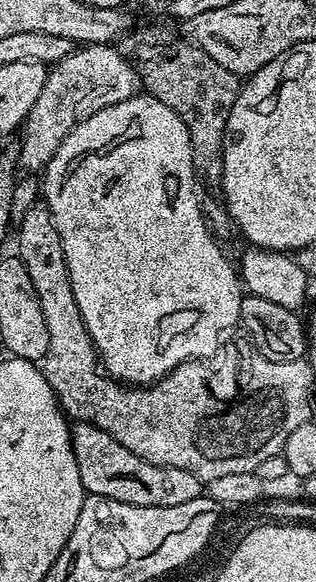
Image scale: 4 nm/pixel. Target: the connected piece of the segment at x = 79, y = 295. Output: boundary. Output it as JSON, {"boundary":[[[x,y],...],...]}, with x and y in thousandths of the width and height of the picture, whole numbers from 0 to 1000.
{"boundary":[[[462,158],[430,160],[424,168],[399,168],[345,186],[320,186],[320,192],[294,192],[294,199],[237,215],[133,294],[130,333],[193,412],[218,488],[231,495],[231,515],[256,536],[256,550],[313,610],[323,634],[370,656],[427,667],[462,667],[519,649],[538,636],[557,636],[579,622],[665,617],[696,600],[709,586],[706,572],[759,558],[756,538],[775,498],[763,490],[756,466],[706,438],[706,430],[693,424],[703,421],[671,405],[655,380],[642,376],[636,340],[633,335],[617,335],[617,318],[623,308],[611,289],[604,242],[573,199],[560,199],[547,186],[522,186],[509,172]]]}

